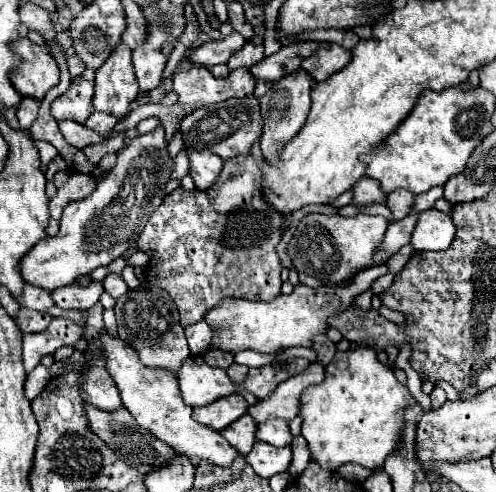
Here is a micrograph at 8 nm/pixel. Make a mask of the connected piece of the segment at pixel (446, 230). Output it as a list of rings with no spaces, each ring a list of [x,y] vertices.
[[[436,208],[426,210],[420,214],[418,224],[412,232],[412,248],[418,252],[430,250],[430,252],[440,252],[446,250],[456,234],[456,226],[452,218],[444,212],[438,212]]]

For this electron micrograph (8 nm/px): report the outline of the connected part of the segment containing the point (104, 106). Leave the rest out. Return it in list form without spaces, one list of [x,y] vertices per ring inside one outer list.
[[[120,44],[96,70],[96,90],[92,106],[96,112],[124,118],[138,94],[140,92],[132,66],[132,52],[130,48],[126,48],[126,44]]]

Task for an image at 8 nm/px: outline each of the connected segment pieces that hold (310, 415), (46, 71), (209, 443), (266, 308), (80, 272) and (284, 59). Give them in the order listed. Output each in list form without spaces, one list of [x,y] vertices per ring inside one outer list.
[[[360,346],[346,352],[336,352],[334,360],[326,366],[324,382],[318,386],[310,386],[302,394],[302,410],[300,410],[300,416],[304,418],[302,436],[308,442],[310,454],[326,470],[338,470],[344,464],[360,464],[364,468],[376,470],[382,468],[386,458],[402,444],[402,432],[406,426],[404,410],[414,404],[416,400],[408,392],[408,386],[396,380],[394,370],[378,362],[376,352],[372,348]]]
[[[28,38],[18,40],[12,44],[14,52],[22,54],[22,64],[12,70],[10,82],[22,96],[30,96],[42,100],[44,94],[60,82],[60,72],[54,56]]]
[[[106,332],[100,336],[102,338],[102,348],[106,356],[106,370],[114,378],[124,408],[136,418],[136,422],[150,430],[156,438],[172,446],[180,456],[186,456],[190,460],[208,460],[214,462],[216,466],[230,466],[240,454],[230,446],[220,432],[198,424],[192,420],[192,408],[184,404],[180,388],[178,388],[178,378],[170,374],[168,370],[156,370],[156,368],[146,368],[140,360],[138,354],[132,346],[122,342],[120,338],[110,338]]]
[[[385,265],[368,268],[356,274],[351,284],[311,288],[294,286],[292,294],[282,294],[272,302],[250,302],[242,298],[226,298],[216,308],[206,314],[206,322],[218,328],[216,338],[212,340],[212,348],[222,348],[230,352],[238,350],[256,350],[256,352],[278,352],[288,346],[314,346],[314,336],[324,334],[328,330],[328,316],[346,310],[356,296],[368,290],[372,283],[388,272]]]
[[[152,130],[148,134],[140,134],[136,140],[128,142],[120,152],[116,166],[98,182],[96,190],[78,202],[70,202],[60,220],[60,232],[56,238],[46,238],[38,242],[20,262],[22,278],[28,284],[56,290],[68,284],[74,284],[80,276],[88,276],[98,266],[108,266],[112,260],[120,258],[126,250],[134,248],[138,234],[144,230],[150,214],[162,204],[164,200],[164,188],[170,180],[170,174],[174,170],[174,158],[168,152],[168,142],[164,138],[164,130]]]
[[[296,42],[290,46],[282,46],[274,56],[264,58],[250,68],[250,74],[256,80],[276,80],[286,74],[292,74],[300,68],[302,58],[308,58],[318,48],[316,42]]]

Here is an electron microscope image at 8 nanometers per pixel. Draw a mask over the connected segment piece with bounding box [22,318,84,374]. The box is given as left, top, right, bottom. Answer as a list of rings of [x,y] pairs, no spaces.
[[[54,318],[50,326],[40,334],[24,334],[24,370],[32,372],[40,360],[48,354],[54,354],[62,346],[74,346],[82,336],[82,324],[74,324],[66,318]]]

